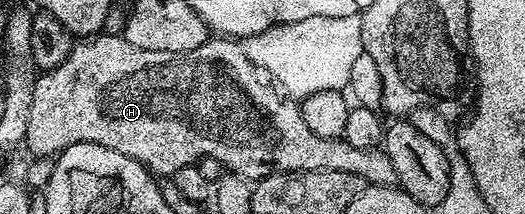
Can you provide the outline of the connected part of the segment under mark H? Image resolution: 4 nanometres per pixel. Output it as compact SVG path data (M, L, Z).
M99 33L84 38L71 48L57 69L40 74L31 88L29 125L25 147L35 157L55 157L74 143L96 143L117 147L156 176L174 177L186 167L210 156L211 147L243 147L242 174L258 181L278 171L333 169L357 173L368 184L390 187L399 183L393 161L382 150L366 151L349 145L345 138L319 139L305 125L300 104L288 97L270 75L247 56L234 38L211 37L205 45L185 53L161 53L137 49L122 34Z

